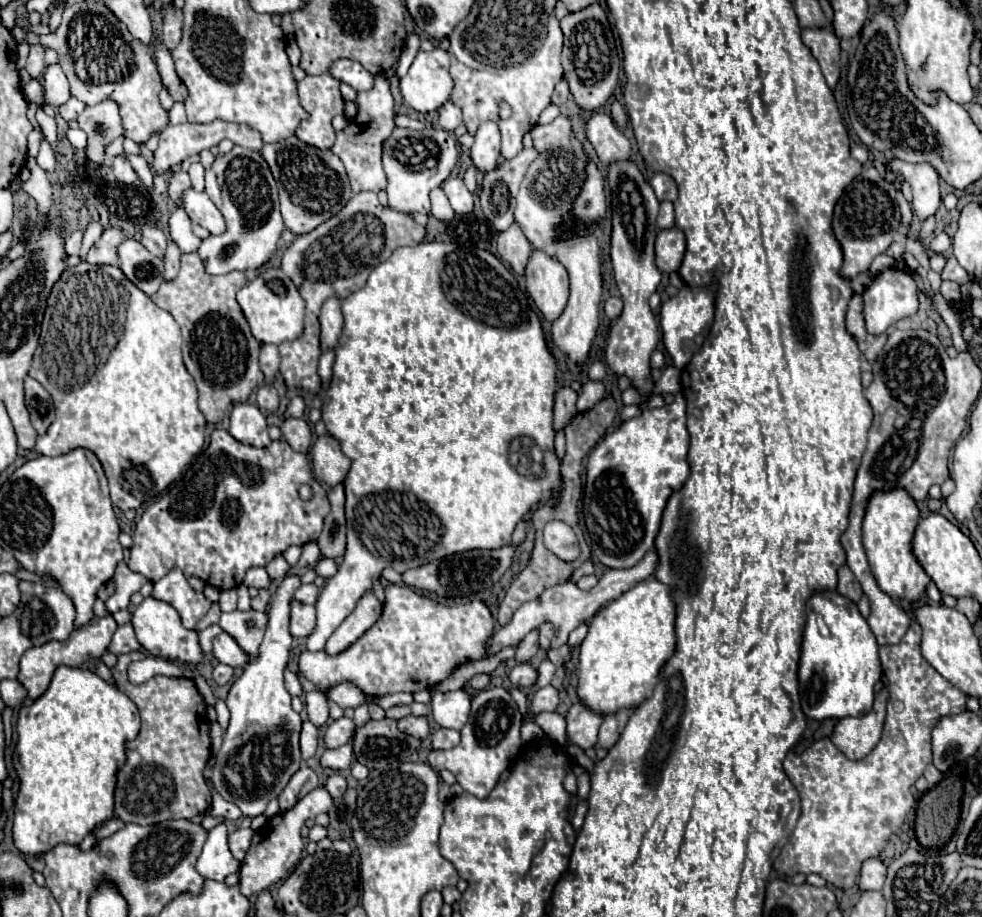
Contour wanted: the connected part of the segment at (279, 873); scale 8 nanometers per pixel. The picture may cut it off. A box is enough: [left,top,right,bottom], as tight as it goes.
[240,787,332,897]

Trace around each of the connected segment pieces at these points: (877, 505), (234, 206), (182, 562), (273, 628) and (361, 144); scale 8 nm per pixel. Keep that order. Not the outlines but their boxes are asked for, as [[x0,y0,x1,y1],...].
[[862,491,930,605],[198,145,284,275],[128,429,330,589],[212,573,302,817],[332,71,396,193]]

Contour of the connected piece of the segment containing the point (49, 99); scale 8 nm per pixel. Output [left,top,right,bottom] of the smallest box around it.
[44,65,70,107]

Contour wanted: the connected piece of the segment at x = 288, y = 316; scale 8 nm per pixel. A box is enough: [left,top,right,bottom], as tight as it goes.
[238,269,304,345]

